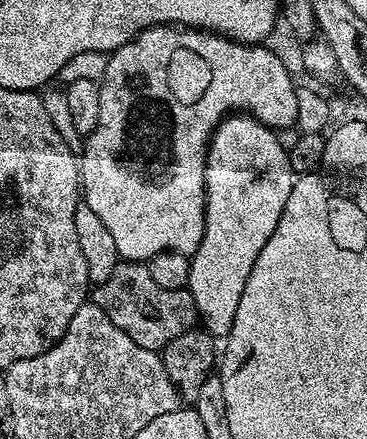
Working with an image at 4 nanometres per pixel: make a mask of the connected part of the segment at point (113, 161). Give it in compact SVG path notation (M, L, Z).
M158 24L154 28L139 32L136 38L132 38L124 46L120 46L114 52L109 53L107 70L105 70L100 81L100 122L96 122L96 130L92 130L92 134L85 137L84 147L80 153L80 196L84 203L99 216L100 222L104 222L104 226L108 226L108 234L112 234L112 238L116 242L116 250L118 251L119 257L126 262L149 262L152 257L161 252L179 252L188 257L193 256L194 251L198 249L200 242L204 238L204 226L206 225L206 150L210 146L210 137L214 135L214 129L217 128L227 116L237 113L239 110L257 118L261 124L267 124L268 127L272 129L293 129L297 122L296 92L296 81L294 82L293 78L290 77L290 72L286 69L285 62L282 61L276 53L269 52L269 50L266 49L266 46L259 46L257 44L237 44L236 41L228 40L225 36L219 36L213 32L183 30L177 26Z

